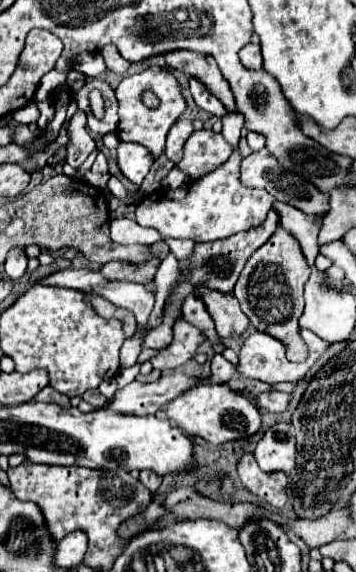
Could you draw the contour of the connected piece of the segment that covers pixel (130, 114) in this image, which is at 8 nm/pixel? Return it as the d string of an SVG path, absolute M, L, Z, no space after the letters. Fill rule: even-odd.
M150 67L138 75L126 77L118 89L116 89L116 99L118 99L118 115L120 115L120 123L118 123L118 139L124 143L140 143L144 145L152 157L160 157L164 153L164 141L168 135L168 129L174 125L174 121L184 113L186 109L186 101L180 93L180 85L176 81L176 77L162 67ZM150 89L158 95L160 99L160 107L158 109L148 109L142 103L142 93Z

